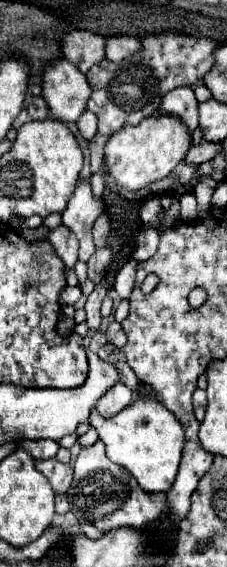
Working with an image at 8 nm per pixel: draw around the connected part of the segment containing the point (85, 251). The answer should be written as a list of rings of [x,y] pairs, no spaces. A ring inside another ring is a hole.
[[[80,178],[76,184],[76,190],[62,214],[62,222],[76,234],[80,240],[78,258],[82,262],[88,262],[88,258],[94,254],[94,242],[92,242],[92,224],[94,220],[104,212],[104,206],[100,200],[94,198],[90,182]]]

